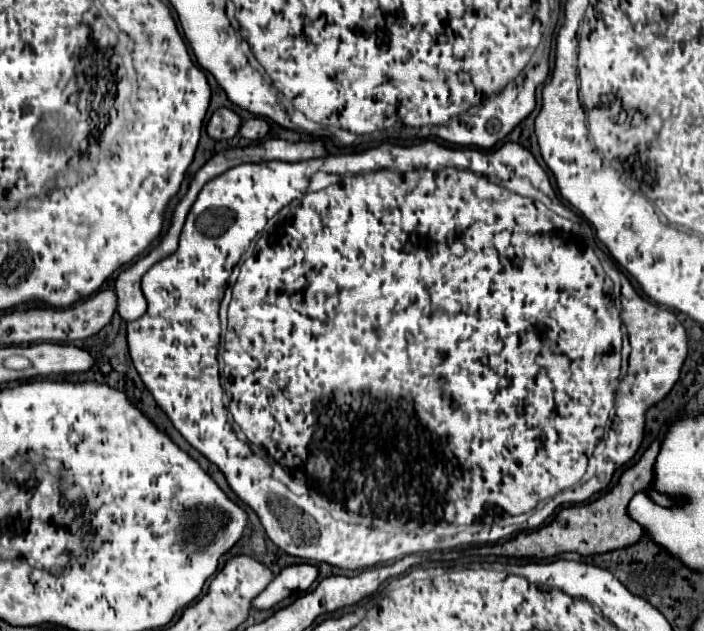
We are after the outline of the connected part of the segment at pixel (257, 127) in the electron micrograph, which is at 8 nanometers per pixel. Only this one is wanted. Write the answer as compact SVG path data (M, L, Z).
M254 117L254 119L242 121L238 133L240 133L240 137L244 137L244 139L258 141L258 139L264 139L264 137L268 135L268 131L270 131L268 123L266 123L264 119L260 119L260 117Z

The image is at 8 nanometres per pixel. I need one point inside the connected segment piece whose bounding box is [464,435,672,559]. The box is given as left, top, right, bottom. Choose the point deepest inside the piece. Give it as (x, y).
(604, 525)

